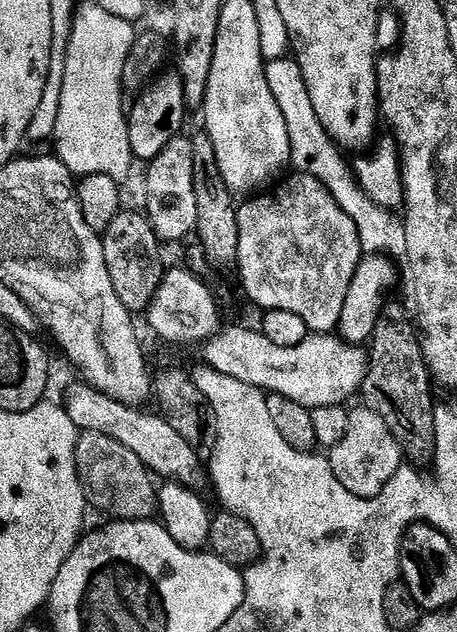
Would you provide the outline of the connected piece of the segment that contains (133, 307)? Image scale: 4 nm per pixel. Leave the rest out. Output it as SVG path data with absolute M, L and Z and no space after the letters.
M121 211L103 230L102 240L106 267L110 271L110 279L114 279L114 291L118 291L118 299L122 299L129 313L143 314L154 299L166 272L164 257L160 254L162 242L156 236L151 221L143 212Z

